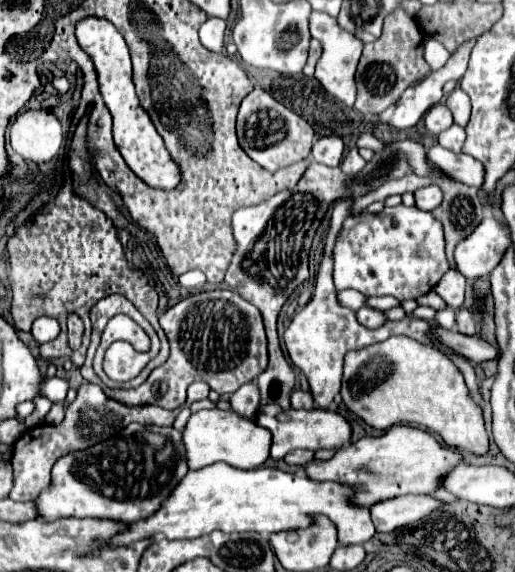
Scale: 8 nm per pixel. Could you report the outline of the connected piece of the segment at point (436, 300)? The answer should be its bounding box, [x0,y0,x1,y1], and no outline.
[417,290,447,308]

